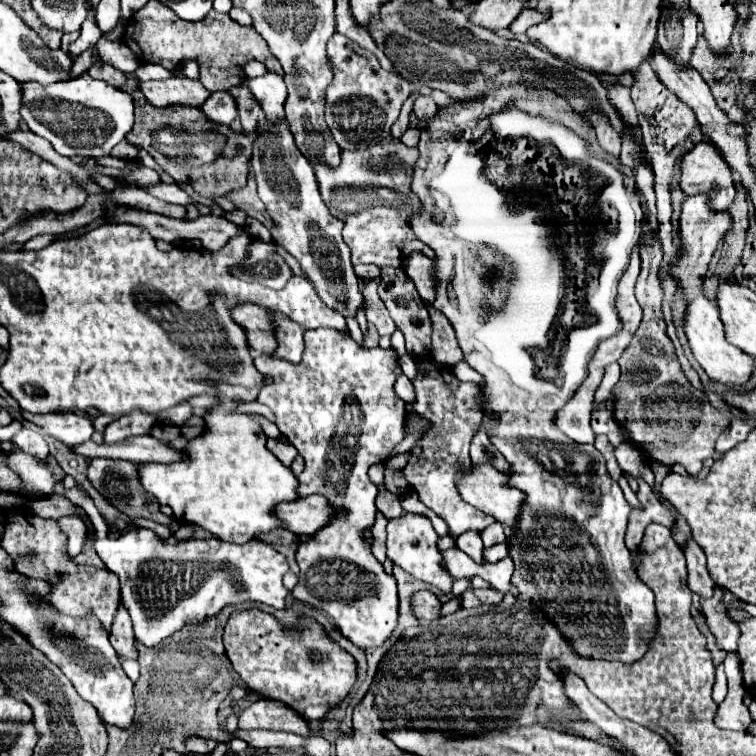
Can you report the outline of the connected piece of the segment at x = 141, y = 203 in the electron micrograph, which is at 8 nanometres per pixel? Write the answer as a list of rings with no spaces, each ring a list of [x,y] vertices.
[[[116,188],[112,192],[112,200],[126,204],[126,206],[136,206],[140,210],[148,210],[148,212],[158,212],[170,218],[180,218],[186,220],[186,208],[184,206],[176,206],[164,200],[154,198],[152,194],[148,194],[146,190],[140,188]]]

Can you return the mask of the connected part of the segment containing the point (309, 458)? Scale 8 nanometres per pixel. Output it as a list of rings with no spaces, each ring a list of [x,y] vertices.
[[[316,328],[304,332],[304,358],[300,364],[292,364],[274,356],[256,356],[256,368],[272,378],[272,384],[262,386],[258,402],[264,402],[276,416],[276,426],[288,438],[288,442],[304,458],[306,466],[300,478],[300,496],[304,494],[322,494],[328,502],[344,506],[348,510],[346,518],[336,518],[332,526],[320,530],[310,540],[302,542],[296,560],[300,566],[300,580],[294,586],[294,598],[320,608],[326,612],[340,632],[354,642],[358,648],[378,648],[382,646],[398,626],[398,588],[392,574],[386,574],[384,566],[374,558],[370,546],[364,546],[360,530],[366,530],[374,524],[376,514],[376,494],[378,488],[368,478],[368,468],[378,462],[386,462],[390,452],[404,438],[406,424],[406,404],[394,396],[394,382],[402,374],[400,354],[394,348],[360,348],[352,338],[336,334],[336,330]]]

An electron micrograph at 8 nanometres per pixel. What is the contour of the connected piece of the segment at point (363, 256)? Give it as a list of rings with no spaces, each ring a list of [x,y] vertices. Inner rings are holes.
[[[344,214],[344,240],[348,242],[352,250],[352,262],[354,264],[378,264],[378,266],[394,266],[400,268],[402,260],[408,258],[412,252],[422,252],[428,258],[436,258],[436,252],[420,242],[410,226],[408,216],[400,214],[398,220],[372,220],[366,214]],[[348,232],[348,234],[346,234]]]

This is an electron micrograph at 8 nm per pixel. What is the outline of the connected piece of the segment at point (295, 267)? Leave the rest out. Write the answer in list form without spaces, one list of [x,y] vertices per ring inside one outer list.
[[[276,246],[276,252],[285,260],[285,262],[290,266],[293,274],[305,276],[304,272],[302,272],[301,266],[299,262],[289,254],[282,246]]]

